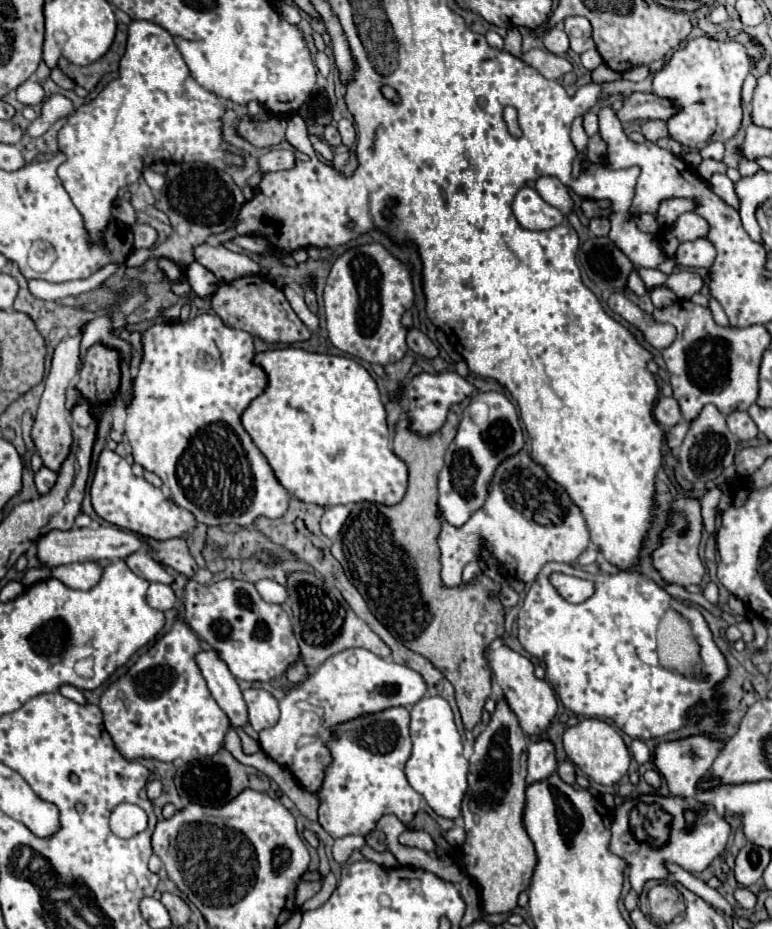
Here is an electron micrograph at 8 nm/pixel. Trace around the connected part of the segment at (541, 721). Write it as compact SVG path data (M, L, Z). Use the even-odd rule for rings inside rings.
M498 645L490 653L490 667L496 673L498 685L502 687L502 693L504 693L510 709L516 713L524 733L532 735L532 737L546 735L546 731L548 731L548 727L550 727L550 723L558 711L556 693L546 681L534 677L534 665L530 663L530 659L522 657L520 653L510 649L508 645Z

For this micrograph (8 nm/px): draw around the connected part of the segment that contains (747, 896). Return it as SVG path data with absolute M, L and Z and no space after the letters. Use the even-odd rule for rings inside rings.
M738 887L738 889L734 891L734 899L738 901L738 905L740 905L742 909L754 909L754 905L756 905L756 895L750 893L746 887Z

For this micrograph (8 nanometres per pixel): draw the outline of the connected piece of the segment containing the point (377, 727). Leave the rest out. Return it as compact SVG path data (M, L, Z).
M400 705L400 707L390 707L378 713L368 713L368 715L362 715L352 721L344 721L332 727L332 733L336 735L336 739L326 743L332 761L324 769L324 781L322 781L322 787L316 791L316 797L320 801L318 823L334 839L344 837L344 835L368 835L370 831L374 831L376 823L384 815L396 815L402 823L410 823L414 815L418 813L424 797L420 797L420 793L416 793L410 787L406 773L404 773L406 761L412 755L408 723L410 723L410 709Z

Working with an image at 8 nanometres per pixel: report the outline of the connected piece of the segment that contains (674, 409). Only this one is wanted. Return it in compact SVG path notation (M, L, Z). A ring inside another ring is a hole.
M662 397L662 399L658 399L658 403L654 407L654 417L656 417L656 421L664 429L670 429L672 425L680 423L682 421L682 413L680 413L678 401L674 397Z

